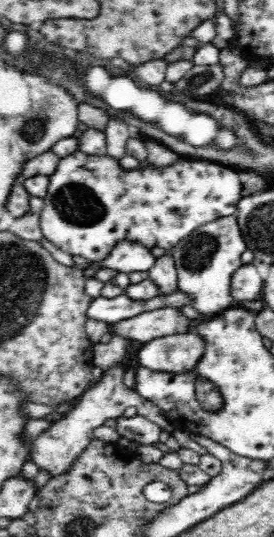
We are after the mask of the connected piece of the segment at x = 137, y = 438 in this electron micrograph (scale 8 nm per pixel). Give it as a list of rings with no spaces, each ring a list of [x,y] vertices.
[[[139,414],[129,418],[121,416],[116,420],[118,423],[116,430],[120,437],[131,439],[139,444],[159,446],[162,427],[154,421]]]

